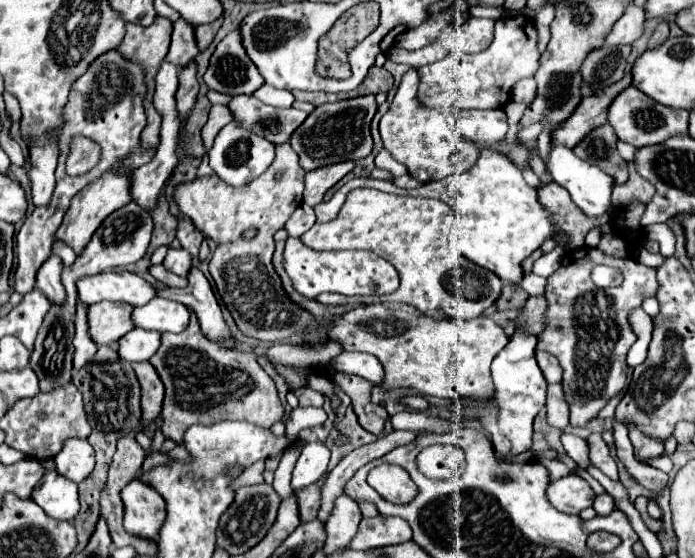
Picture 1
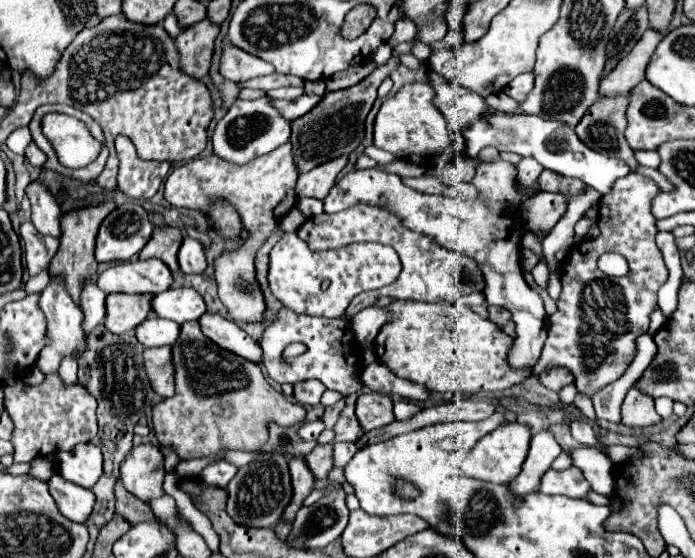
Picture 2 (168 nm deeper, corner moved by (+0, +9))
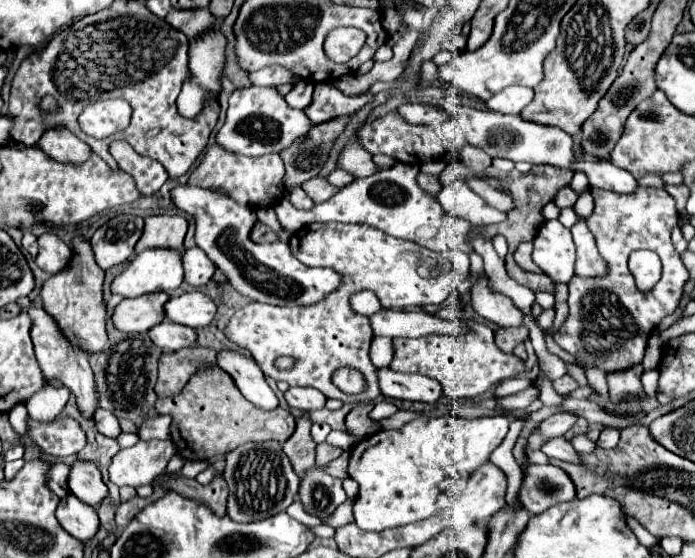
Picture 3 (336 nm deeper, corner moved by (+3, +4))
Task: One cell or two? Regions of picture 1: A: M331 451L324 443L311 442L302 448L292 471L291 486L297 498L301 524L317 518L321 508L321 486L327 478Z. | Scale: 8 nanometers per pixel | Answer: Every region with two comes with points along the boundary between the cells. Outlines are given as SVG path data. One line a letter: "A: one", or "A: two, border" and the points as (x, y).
A: two, border (326, 473), (310, 484), (302, 486), (294, 493)

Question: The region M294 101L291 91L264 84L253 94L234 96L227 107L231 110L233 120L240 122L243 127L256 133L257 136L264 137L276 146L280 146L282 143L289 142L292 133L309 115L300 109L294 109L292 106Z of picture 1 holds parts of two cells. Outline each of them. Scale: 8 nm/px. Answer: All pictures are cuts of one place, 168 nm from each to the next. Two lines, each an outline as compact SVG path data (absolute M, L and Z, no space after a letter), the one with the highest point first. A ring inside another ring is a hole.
M264 84L262 87L259 87L253 95L262 101L262 103L265 103L265 105L271 105L276 108L293 107L292 103L295 101L291 91L276 89L276 87L272 87L272 85L268 84Z
M253 94L234 96L227 107L231 110L233 120L276 146L289 142L292 133L309 115L294 107L265 105Z

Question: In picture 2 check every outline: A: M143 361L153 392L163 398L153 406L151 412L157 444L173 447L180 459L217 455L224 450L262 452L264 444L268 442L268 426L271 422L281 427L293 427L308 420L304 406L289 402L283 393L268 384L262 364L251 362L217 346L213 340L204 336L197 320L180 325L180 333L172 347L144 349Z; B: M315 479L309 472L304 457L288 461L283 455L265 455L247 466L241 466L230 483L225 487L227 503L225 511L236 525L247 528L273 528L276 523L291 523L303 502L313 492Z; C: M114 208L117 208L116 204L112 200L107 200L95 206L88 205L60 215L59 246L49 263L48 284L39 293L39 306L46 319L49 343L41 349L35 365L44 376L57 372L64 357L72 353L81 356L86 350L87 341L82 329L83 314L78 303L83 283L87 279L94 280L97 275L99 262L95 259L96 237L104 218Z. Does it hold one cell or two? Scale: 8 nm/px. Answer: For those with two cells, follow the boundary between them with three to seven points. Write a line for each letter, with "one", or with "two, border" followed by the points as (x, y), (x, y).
A: two, border (171, 347), (174, 392), (163, 399)
B: two, border (289, 461), (287, 465), (292, 493), (290, 501), (282, 510), (281, 520)
C: two, border (50, 276), (59, 276), (63, 280), (71, 298), (77, 304)

